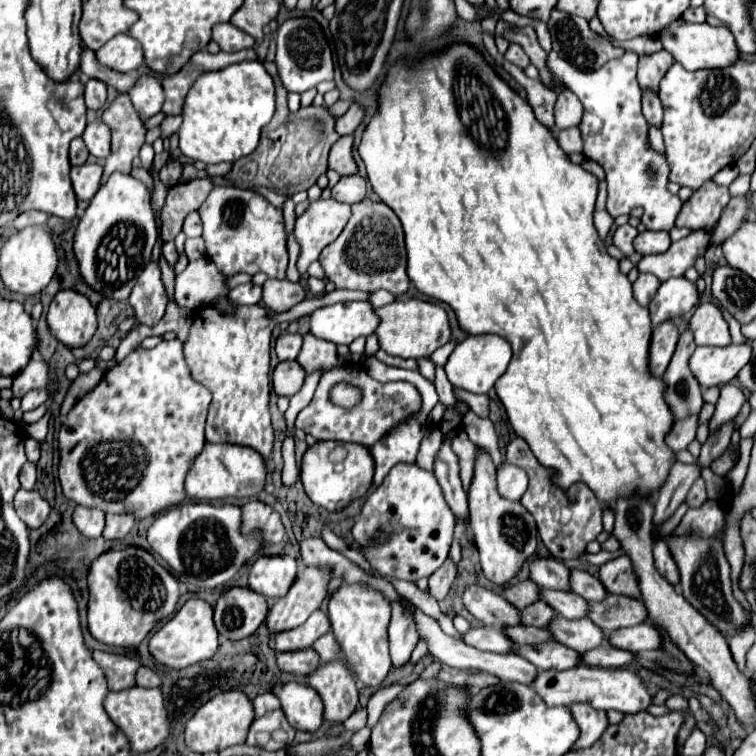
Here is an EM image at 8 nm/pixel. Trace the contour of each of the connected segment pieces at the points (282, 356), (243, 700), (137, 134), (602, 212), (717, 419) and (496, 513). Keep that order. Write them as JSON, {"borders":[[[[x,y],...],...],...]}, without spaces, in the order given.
{"borders":[[[[282,333],[278,339],[276,339],[276,355],[280,361],[286,361],[286,359],[296,359],[298,351],[302,347],[302,335],[298,333]]],[[[240,691],[220,693],[208,703],[204,703],[194,713],[194,717],[186,723],[186,729],[184,729],[186,747],[194,753],[208,753],[208,751],[222,751],[232,745],[240,745],[246,741],[246,733],[252,719],[254,719],[254,709],[250,699],[244,693]]],[[[120,93],[102,113],[102,121],[112,129],[112,149],[104,163],[102,185],[110,173],[130,173],[132,161],[144,145],[146,129],[126,93]]],[[[600,181],[600,187],[598,187],[598,201],[596,201],[596,211],[594,211],[594,223],[596,223],[596,229],[598,229],[600,237],[606,239],[608,233],[610,233],[610,227],[614,223],[614,219],[606,211],[606,181]]],[[[724,385],[720,389],[720,399],[716,403],[714,415],[712,415],[710,423],[708,423],[710,435],[714,435],[722,425],[730,423],[738,415],[738,411],[742,409],[744,401],[746,401],[746,397],[744,397],[740,387],[736,387],[736,385]]],[[[480,449],[480,455],[476,459],[476,473],[468,493],[468,507],[476,545],[480,551],[482,571],[486,579],[496,587],[504,587],[520,573],[526,559],[536,551],[538,529],[532,515],[522,507],[520,501],[508,501],[500,497],[500,493],[496,491],[496,467],[492,465],[484,449]]]]}

